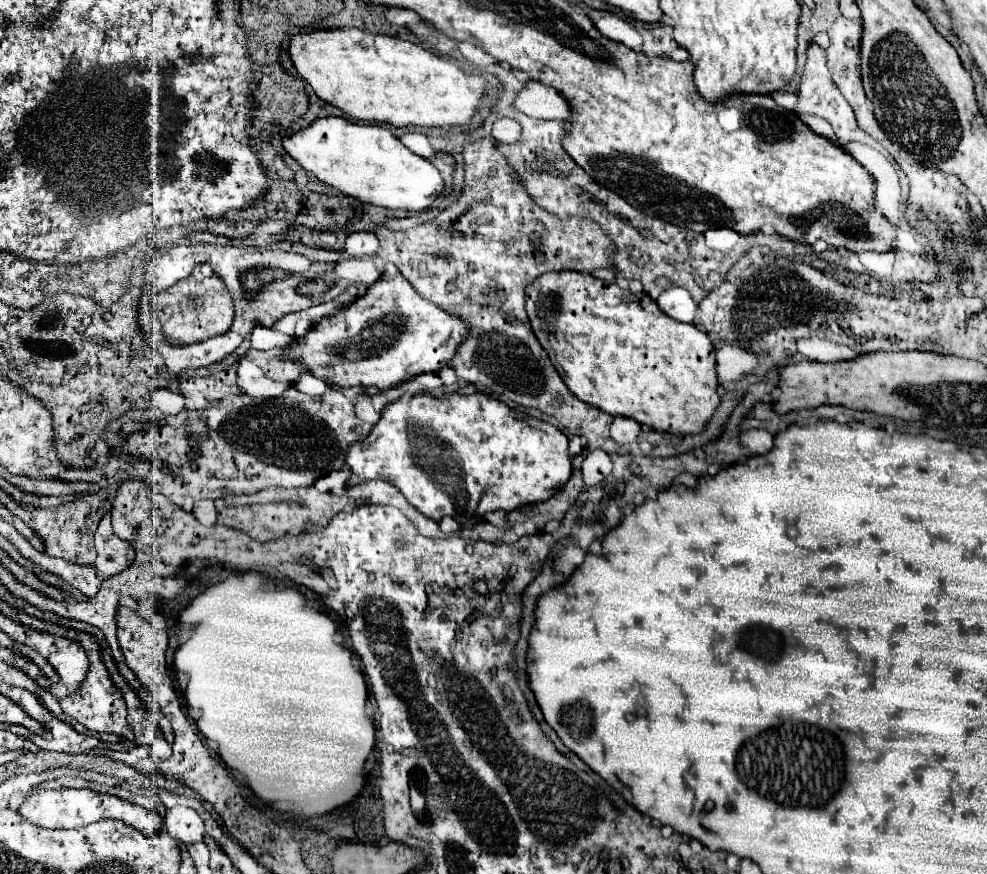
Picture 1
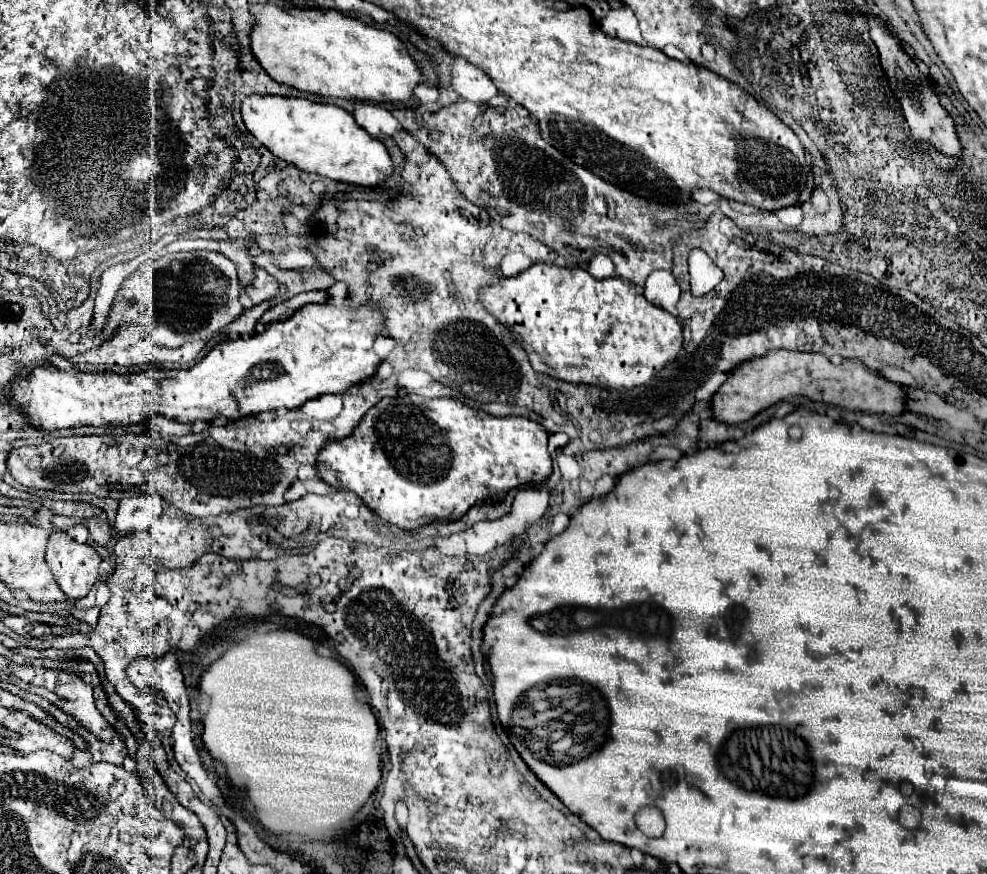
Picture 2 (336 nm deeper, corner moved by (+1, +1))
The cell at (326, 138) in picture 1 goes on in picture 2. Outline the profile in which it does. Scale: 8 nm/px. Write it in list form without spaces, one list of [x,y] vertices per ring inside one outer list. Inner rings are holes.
[[[248,96],[248,98],[242,102],[242,120],[244,120],[246,128],[250,130],[250,134],[252,134],[256,140],[260,140],[274,156],[278,156],[280,160],[284,160],[284,162],[288,162],[288,164],[294,164],[296,168],[300,168],[300,170],[304,170],[304,172],[314,172],[314,174],[318,174],[318,176],[326,176],[326,178],[330,178],[330,180],[346,182],[346,184],[354,184],[354,186],[362,186],[362,188],[378,188],[378,186],[382,186],[382,184],[392,176],[392,158],[390,158],[386,146],[384,146],[380,140],[372,138],[358,122],[354,122],[354,116],[352,116],[350,112],[346,112],[344,108],[340,108],[340,106],[334,106],[334,104],[318,104],[318,102],[310,102],[310,100],[306,100],[306,98],[288,98],[288,96]]]

